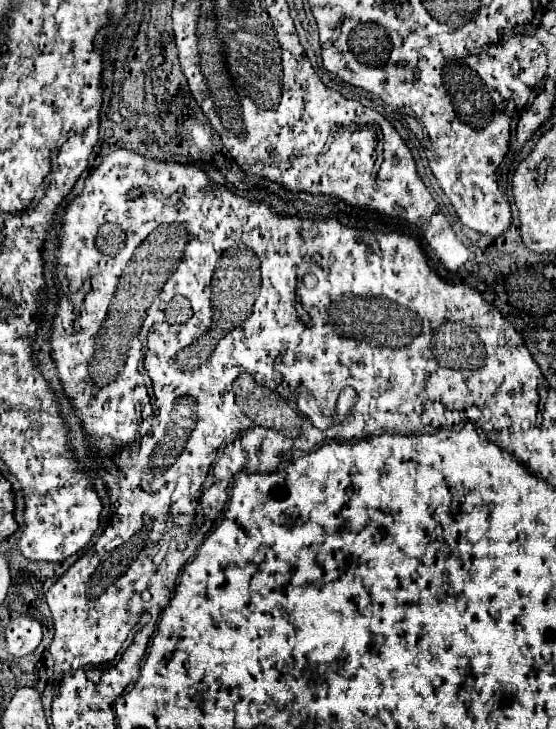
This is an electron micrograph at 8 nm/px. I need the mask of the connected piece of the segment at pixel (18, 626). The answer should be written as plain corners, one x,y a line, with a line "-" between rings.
18,616
6,628
6,646
12,656
32,654
42,640
42,626
30,616

